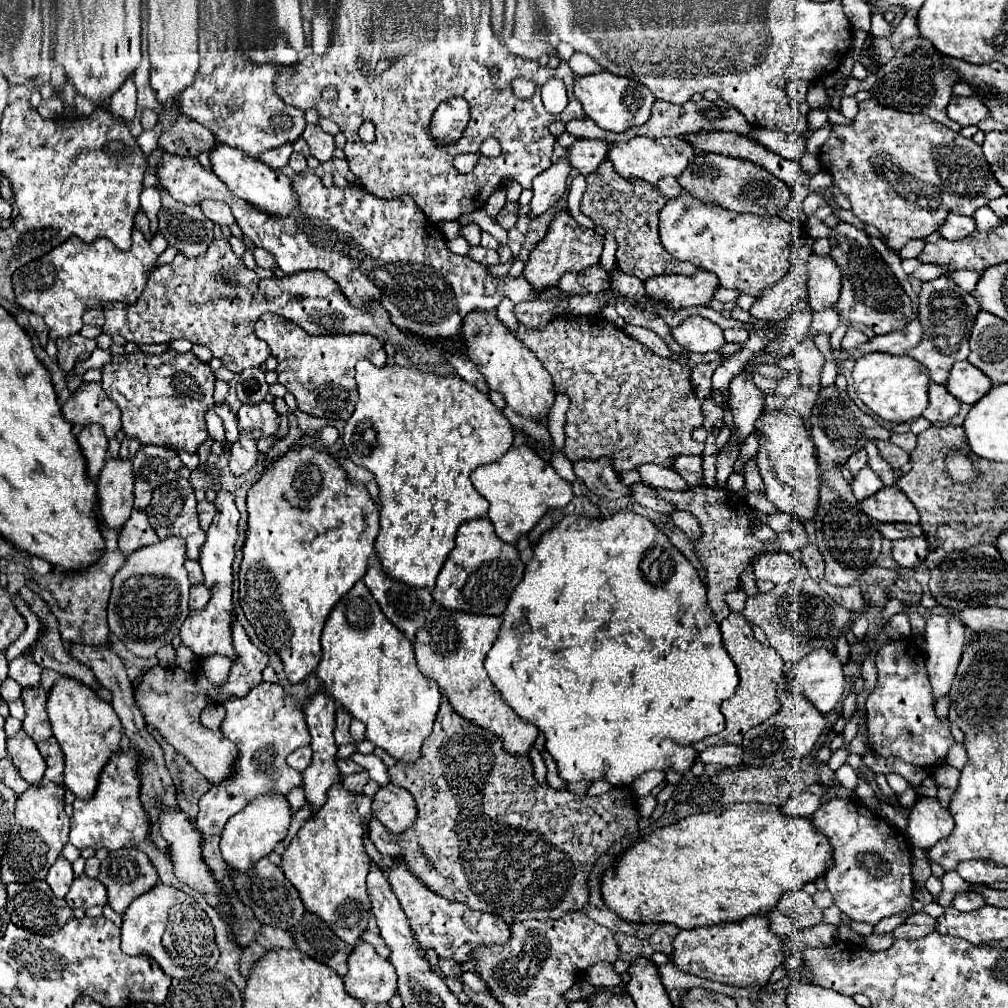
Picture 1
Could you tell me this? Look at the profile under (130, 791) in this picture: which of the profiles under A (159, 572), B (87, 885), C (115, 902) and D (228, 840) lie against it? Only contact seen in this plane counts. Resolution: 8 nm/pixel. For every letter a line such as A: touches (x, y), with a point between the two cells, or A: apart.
A: apart
B: apart
C: touches (123, 847)
D: apart

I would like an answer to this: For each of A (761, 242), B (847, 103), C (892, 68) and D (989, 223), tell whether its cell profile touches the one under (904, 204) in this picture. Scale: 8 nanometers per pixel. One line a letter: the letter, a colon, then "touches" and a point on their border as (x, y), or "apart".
A: apart
B: touches (856, 112)
C: touches (915, 113)
D: touches (978, 208)

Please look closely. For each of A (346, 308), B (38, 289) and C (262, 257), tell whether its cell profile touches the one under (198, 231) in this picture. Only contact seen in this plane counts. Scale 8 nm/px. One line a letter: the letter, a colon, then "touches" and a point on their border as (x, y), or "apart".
A: touches (197, 255)
B: touches (164, 238)
C: apart

